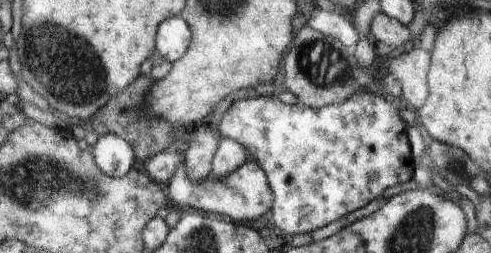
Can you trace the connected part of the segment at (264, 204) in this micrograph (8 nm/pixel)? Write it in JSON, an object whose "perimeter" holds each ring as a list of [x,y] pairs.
{"perimeter":[[[246,161],[238,169],[231,171],[225,178],[215,180],[208,176],[204,181],[195,182],[187,177],[187,169],[181,163],[171,175],[168,186],[168,198],[181,207],[188,205],[208,213],[220,213],[234,221],[252,221],[269,214],[273,206],[273,191],[260,164]]]}

